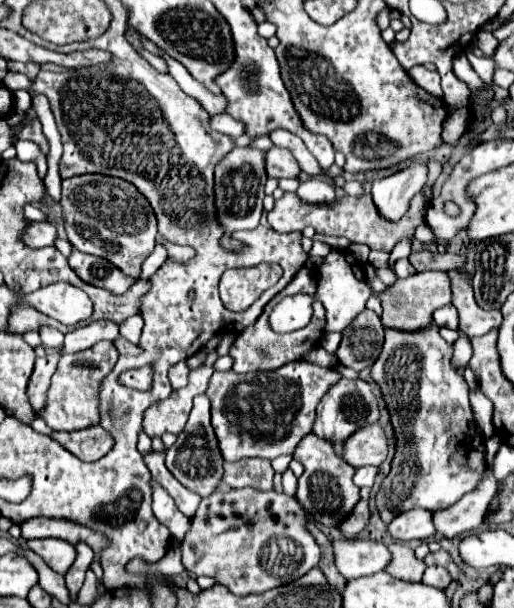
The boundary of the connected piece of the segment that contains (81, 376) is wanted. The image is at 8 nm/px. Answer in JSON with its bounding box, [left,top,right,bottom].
[42,341,120,431]

